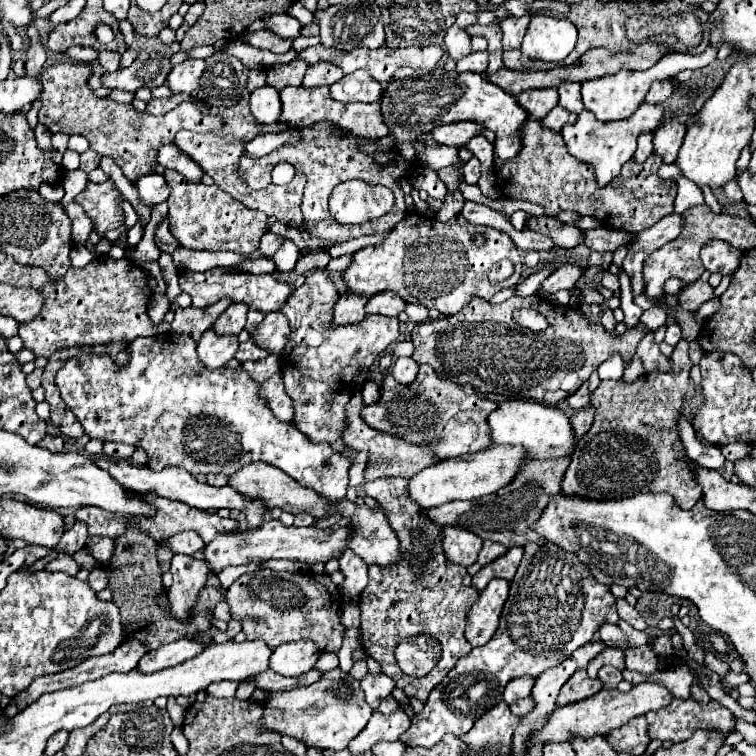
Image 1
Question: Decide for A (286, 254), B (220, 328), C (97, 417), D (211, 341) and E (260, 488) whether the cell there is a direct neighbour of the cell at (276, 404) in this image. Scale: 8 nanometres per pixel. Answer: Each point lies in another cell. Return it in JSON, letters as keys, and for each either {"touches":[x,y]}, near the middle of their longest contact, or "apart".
{"A":"apart","B":"apart","C":{"touches":[270,408]},"D":"apart","E":"apart"}

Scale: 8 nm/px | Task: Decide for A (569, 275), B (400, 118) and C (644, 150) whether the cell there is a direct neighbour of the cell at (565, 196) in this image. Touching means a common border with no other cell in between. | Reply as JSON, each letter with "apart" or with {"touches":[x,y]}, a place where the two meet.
{"A":"apart","B":{"touches":[519,145]},"C":{"touches":[643,161]}}

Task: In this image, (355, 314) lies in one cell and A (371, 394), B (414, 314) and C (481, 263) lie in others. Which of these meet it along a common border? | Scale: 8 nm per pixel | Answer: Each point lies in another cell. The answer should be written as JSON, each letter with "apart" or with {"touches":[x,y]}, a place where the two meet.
{"A":"apart","B":"apart","C":{"touches":[356,294]}}

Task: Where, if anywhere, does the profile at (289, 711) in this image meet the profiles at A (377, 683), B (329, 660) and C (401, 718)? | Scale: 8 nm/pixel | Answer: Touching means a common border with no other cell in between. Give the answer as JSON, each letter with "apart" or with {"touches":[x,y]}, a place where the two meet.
{"A":{"touches":[365,696]},"B":{"touches":[329,669]},"C":{"touches":[360,731]}}

